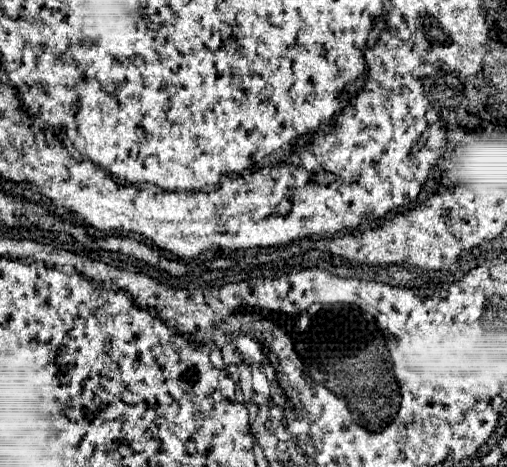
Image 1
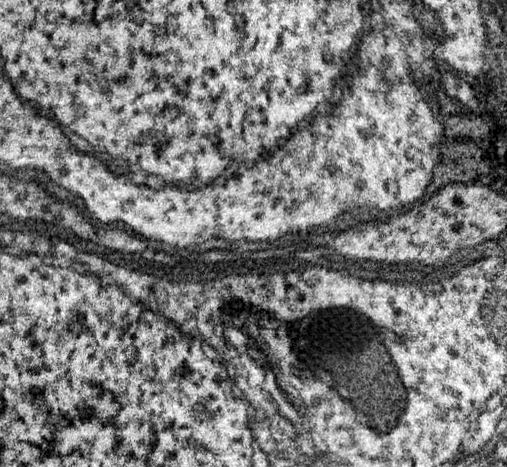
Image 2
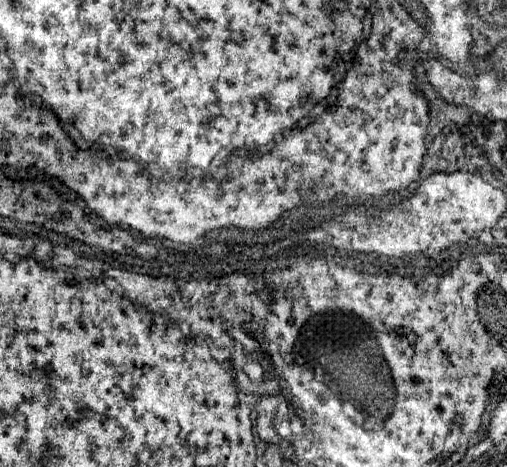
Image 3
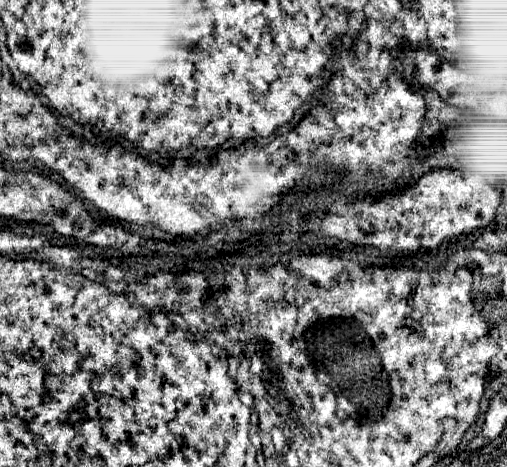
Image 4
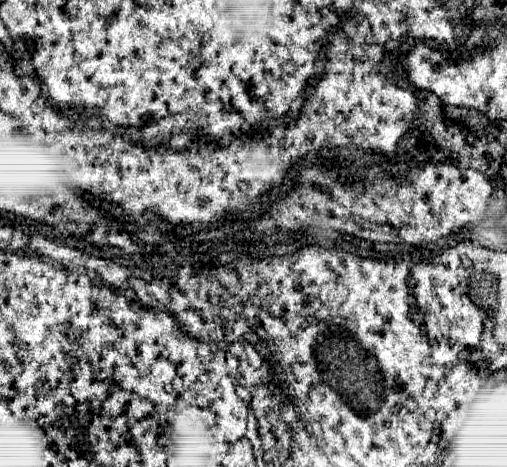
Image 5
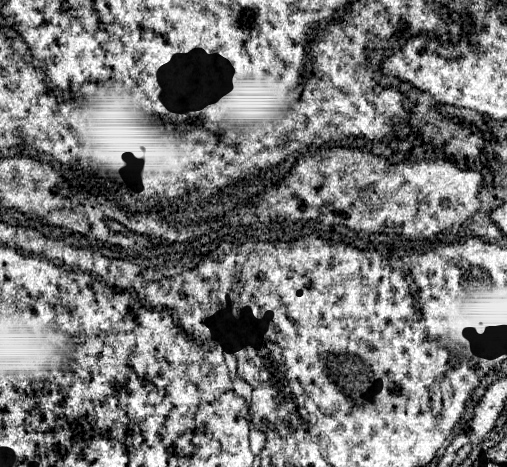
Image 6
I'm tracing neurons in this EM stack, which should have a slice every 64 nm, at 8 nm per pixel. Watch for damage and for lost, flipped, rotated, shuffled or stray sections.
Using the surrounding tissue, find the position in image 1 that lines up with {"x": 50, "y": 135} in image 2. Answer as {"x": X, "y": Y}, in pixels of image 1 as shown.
{"x": 52, "y": 141}

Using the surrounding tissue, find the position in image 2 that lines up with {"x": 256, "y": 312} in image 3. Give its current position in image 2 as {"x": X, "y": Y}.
{"x": 250, "y": 310}

